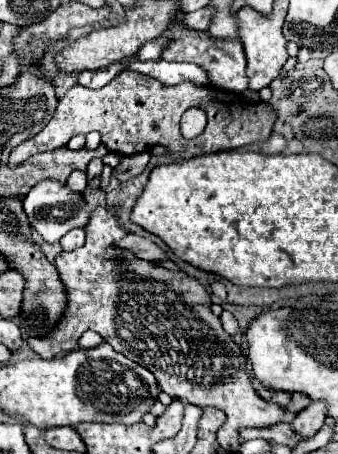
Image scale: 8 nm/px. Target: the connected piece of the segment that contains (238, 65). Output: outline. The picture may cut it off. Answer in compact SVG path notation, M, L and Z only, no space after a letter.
M180 29L174 37L176 41L164 51L164 61L188 61L204 67L218 89L226 89L230 93L242 93L248 89L246 57L240 41L216 41L208 33L188 33L186 29Z

